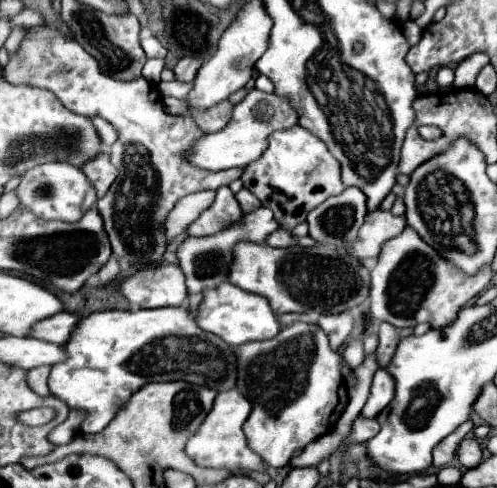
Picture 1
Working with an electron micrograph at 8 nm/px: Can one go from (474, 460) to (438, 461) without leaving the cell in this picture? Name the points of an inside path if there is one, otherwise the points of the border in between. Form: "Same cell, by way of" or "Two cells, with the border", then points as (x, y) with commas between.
Two cells, with the border (457, 462), (456, 457), (458, 447), (461, 445), (461, 442), (466, 437), (471, 436)

